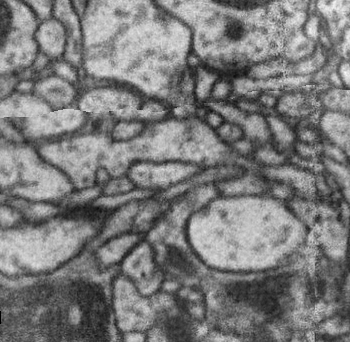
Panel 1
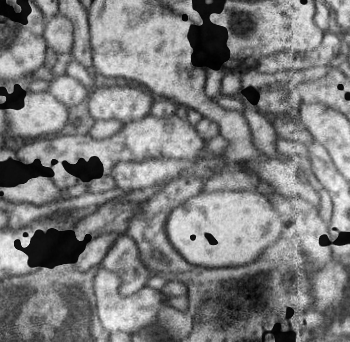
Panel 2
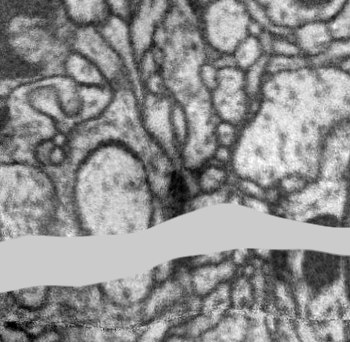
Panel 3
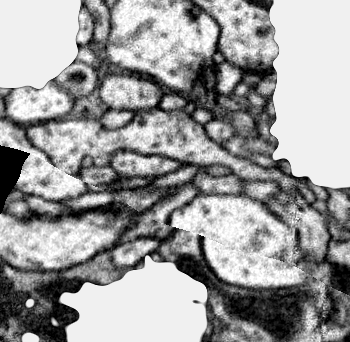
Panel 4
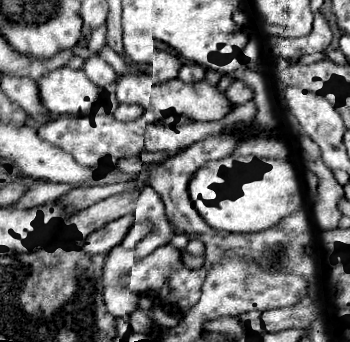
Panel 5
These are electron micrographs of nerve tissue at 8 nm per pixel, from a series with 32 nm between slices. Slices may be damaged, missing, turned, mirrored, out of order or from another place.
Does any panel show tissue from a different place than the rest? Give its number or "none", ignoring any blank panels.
none

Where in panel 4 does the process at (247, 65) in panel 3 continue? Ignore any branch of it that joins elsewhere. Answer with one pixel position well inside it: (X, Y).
(80, 79)

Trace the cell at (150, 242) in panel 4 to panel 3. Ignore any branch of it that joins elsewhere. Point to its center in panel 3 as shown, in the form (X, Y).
(75, 67)

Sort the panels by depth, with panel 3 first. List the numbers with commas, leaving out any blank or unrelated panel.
3, 5, 2, 1, 4

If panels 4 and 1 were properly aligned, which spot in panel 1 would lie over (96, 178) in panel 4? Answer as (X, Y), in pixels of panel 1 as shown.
(112, 190)

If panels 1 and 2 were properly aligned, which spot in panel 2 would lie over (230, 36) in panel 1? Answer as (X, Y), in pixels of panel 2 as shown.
(239, 31)

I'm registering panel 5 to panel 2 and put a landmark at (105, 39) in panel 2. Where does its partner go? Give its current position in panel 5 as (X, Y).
(136, 23)

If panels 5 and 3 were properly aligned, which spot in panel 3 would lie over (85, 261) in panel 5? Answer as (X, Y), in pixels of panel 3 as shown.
(59, 62)

